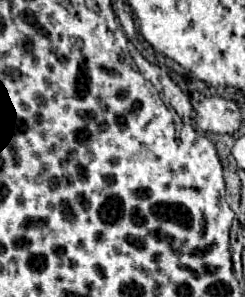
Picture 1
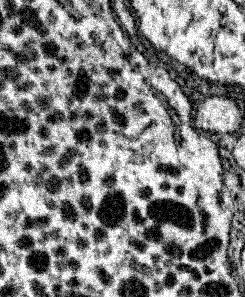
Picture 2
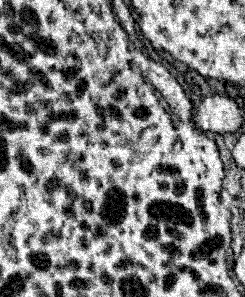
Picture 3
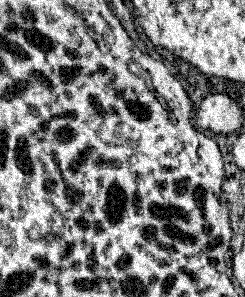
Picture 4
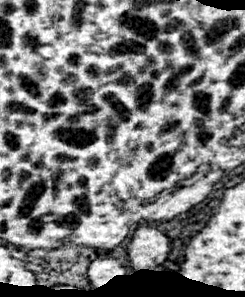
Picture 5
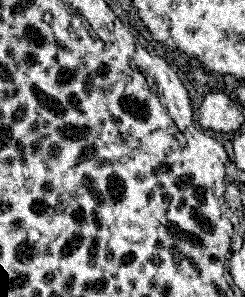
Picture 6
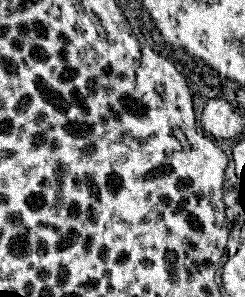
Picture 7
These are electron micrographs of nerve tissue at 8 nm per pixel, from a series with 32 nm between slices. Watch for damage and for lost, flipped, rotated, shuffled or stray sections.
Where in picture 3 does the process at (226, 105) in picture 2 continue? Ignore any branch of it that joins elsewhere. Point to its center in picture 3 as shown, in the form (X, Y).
(217, 114)

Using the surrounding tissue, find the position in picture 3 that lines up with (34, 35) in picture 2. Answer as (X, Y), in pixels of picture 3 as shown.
(34, 35)

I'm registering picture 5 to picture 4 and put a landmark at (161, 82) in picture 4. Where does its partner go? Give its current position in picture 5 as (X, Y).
(185, 193)

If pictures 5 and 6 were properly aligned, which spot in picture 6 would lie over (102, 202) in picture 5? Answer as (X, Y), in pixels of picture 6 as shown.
(178, 163)

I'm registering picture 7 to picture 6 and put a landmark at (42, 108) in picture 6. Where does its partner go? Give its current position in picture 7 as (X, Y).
(45, 103)

